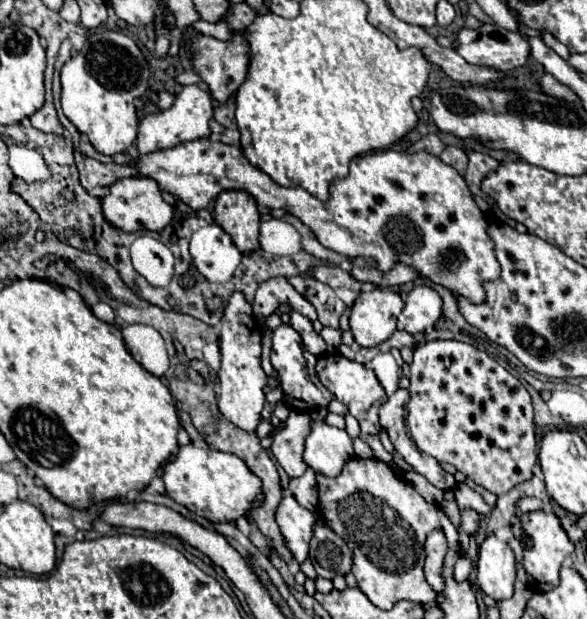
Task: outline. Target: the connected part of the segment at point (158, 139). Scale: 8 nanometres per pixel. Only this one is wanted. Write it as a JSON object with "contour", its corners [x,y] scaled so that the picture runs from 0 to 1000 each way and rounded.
{"contour":[[[310,141],[310,147],[300,153],[296,170],[286,179],[266,183],[266,186],[249,186],[239,195],[239,215],[235,215],[235,241],[239,247],[259,247],[269,241],[286,241],[296,234],[307,234],[313,228],[330,228],[358,218],[354,195],[365,186],[365,170],[361,157],[354,153],[351,144],[341,141]]]}

